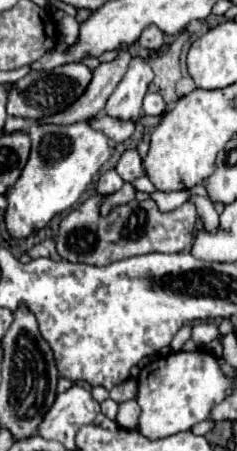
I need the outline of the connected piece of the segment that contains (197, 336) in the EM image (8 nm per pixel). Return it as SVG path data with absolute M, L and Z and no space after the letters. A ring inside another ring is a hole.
M199 322L199 324L195 324L193 326L193 330L191 330L191 340L195 342L195 344L209 344L211 340L215 340L219 336L219 330L217 330L217 326L215 324L211 324L211 322Z

